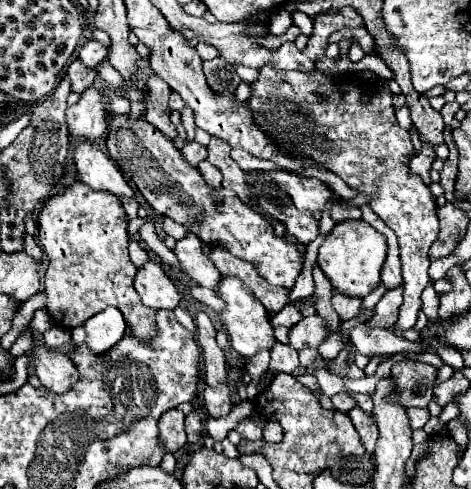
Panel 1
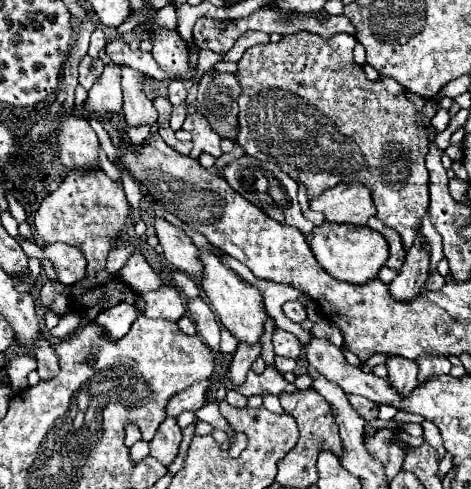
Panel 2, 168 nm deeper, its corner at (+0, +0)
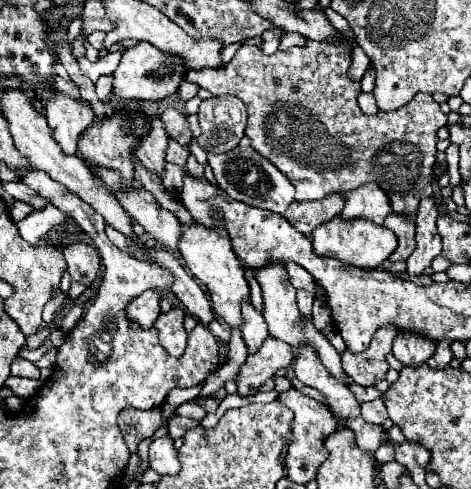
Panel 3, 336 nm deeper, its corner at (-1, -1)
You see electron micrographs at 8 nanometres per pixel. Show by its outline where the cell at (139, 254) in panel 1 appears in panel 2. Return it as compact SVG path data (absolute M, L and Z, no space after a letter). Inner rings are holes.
M140 253L130 255L126 265L120 269L120 279L128 287L132 287L132 291L138 293L138 295L152 291L152 289L158 289L160 283L162 283L158 273L148 265L144 255L140 255Z

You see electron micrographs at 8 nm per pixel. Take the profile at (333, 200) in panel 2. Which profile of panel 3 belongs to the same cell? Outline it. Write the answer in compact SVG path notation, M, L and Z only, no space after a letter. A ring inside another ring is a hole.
M365 184L347 194L347 202L343 212L339 214L343 220L365 218L375 224L383 224L385 216L391 214L389 196L377 184Z

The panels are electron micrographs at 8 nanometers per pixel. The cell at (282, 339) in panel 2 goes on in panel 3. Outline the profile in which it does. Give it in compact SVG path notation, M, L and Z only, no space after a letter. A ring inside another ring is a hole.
M267 338L263 346L247 356L245 366L237 374L237 390L241 396L253 396L267 378L271 378L279 368L287 368L293 362L293 348L277 338Z

